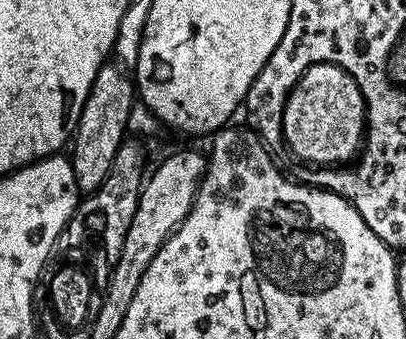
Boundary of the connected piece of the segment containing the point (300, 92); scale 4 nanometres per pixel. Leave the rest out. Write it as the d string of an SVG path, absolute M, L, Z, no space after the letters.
M315 59L306 63L302 70L293 74L292 80L288 82L285 97L282 98L277 153L282 156L290 154L290 162L294 166L316 168L321 164L331 164L340 168L351 165L360 150L359 143L354 143L353 102L356 102L356 91L352 80L348 80L346 76L346 66L343 66L342 62Z

